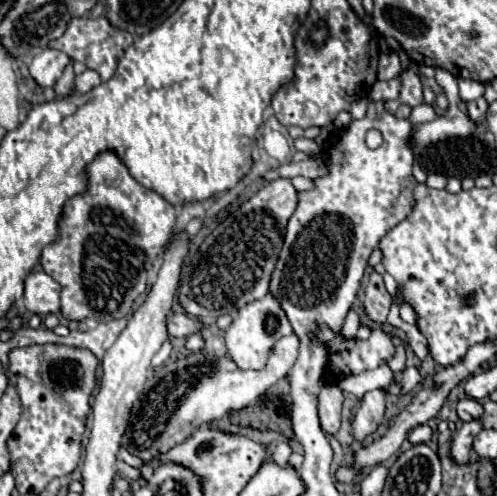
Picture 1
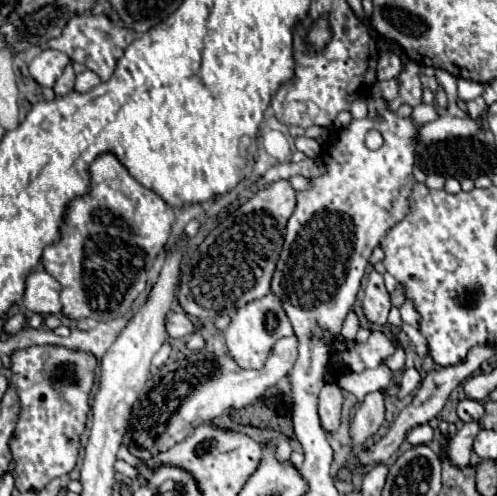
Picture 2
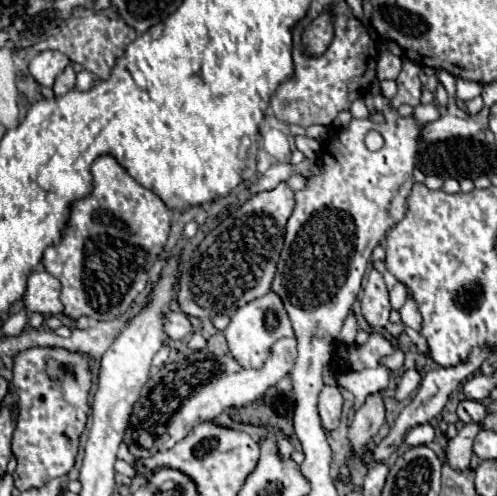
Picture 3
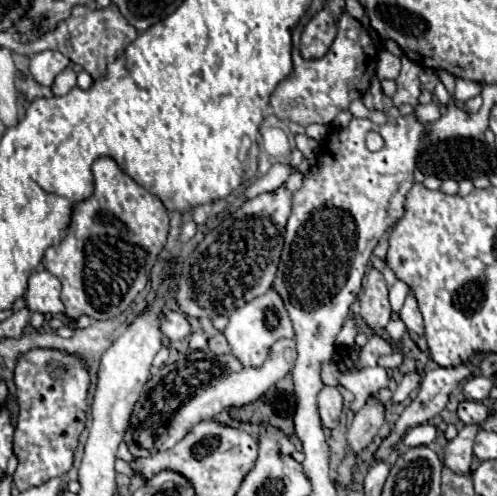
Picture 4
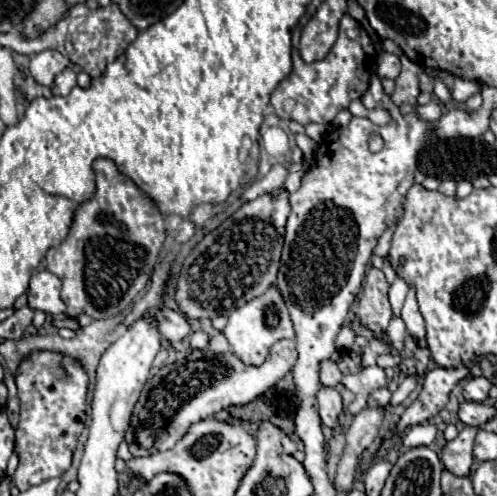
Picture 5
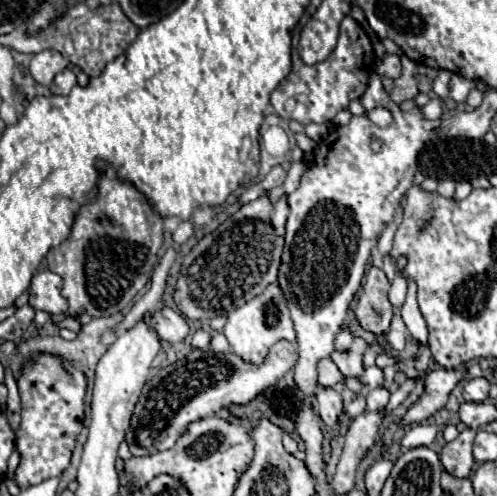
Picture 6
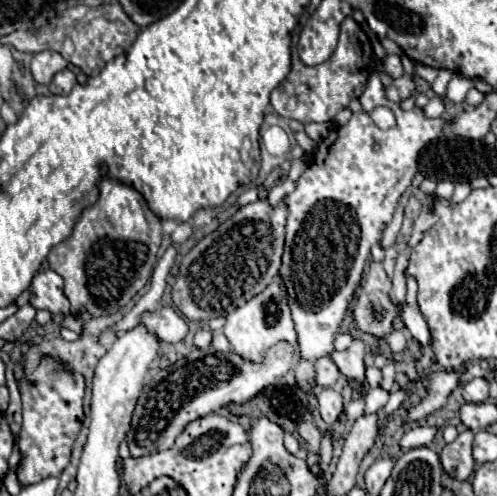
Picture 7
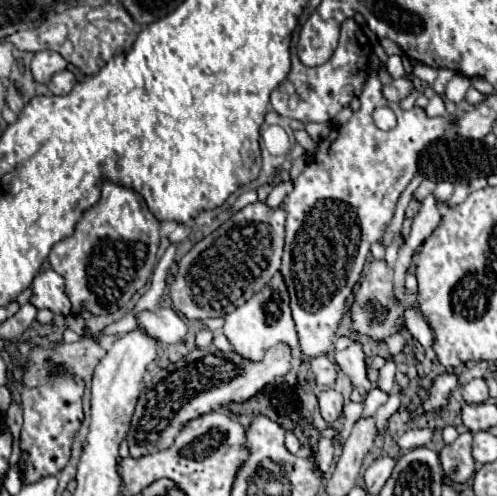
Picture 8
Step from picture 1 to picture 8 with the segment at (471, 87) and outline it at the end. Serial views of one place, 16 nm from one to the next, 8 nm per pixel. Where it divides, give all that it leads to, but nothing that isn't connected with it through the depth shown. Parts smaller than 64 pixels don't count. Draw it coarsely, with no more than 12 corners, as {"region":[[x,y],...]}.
{"region":[[456,74],[446,86],[446,98],[460,104],[472,86],[468,78]]}

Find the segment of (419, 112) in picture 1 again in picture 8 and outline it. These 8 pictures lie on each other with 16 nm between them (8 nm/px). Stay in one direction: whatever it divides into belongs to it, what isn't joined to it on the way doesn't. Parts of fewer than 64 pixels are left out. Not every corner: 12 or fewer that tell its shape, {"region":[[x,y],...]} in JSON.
{"region":[[432,96],[424,112],[434,116],[444,116],[446,106],[442,96]]}

